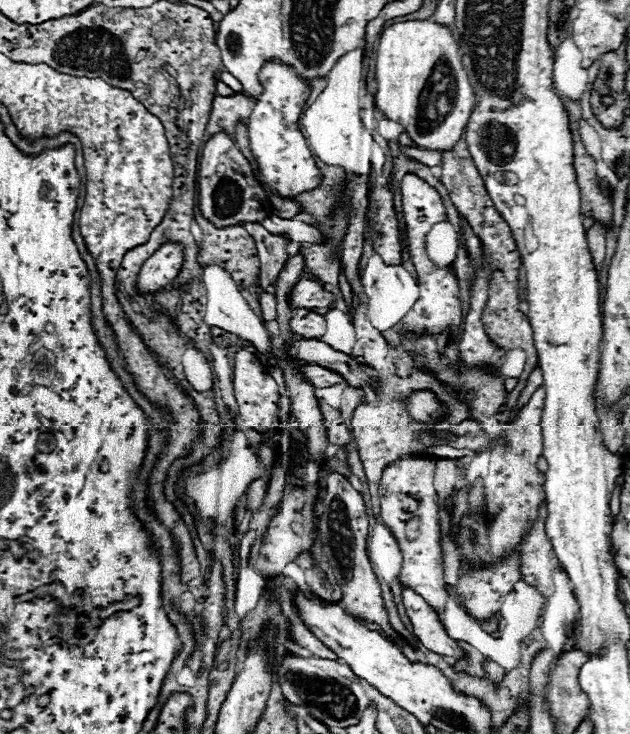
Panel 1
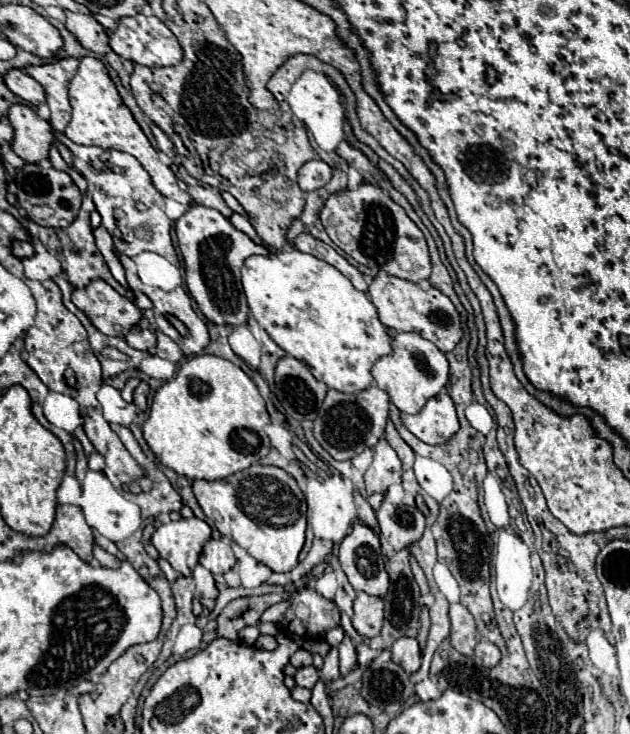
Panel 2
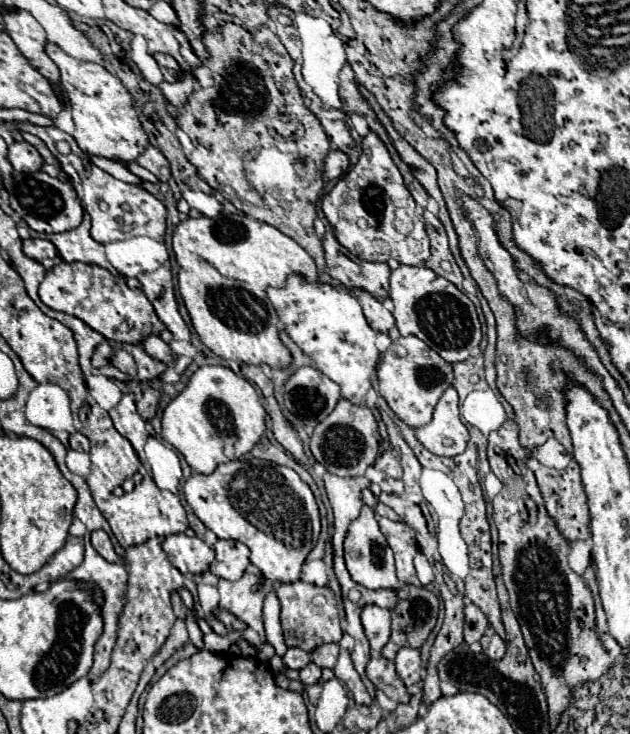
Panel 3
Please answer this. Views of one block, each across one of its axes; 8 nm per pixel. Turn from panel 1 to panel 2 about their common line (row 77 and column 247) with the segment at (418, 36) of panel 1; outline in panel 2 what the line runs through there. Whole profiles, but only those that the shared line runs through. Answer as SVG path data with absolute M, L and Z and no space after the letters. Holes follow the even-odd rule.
M200 354L182 362L176 378L154 394L142 432L158 460L178 476L222 480L268 454L270 442L264 432L268 424L270 416L254 380L220 356Z

